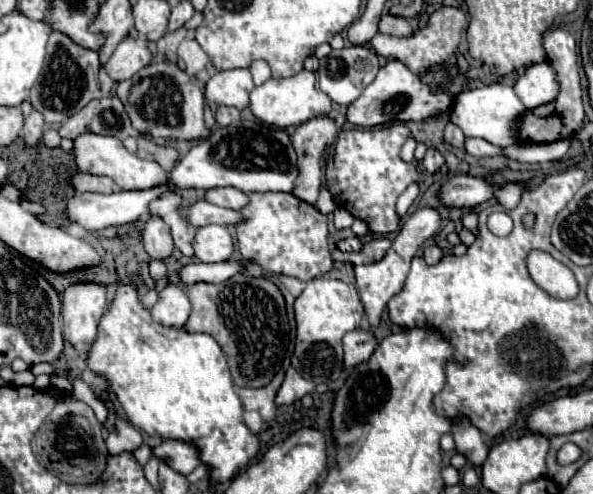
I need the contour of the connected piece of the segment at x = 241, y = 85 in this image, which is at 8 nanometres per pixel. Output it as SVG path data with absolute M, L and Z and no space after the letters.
M248 69L218 71L206 83L206 99L210 105L228 105L236 109L248 107L248 95L254 89Z

